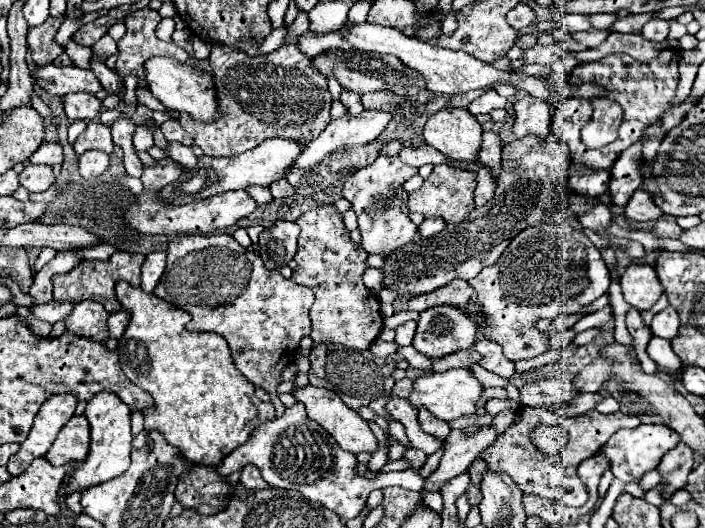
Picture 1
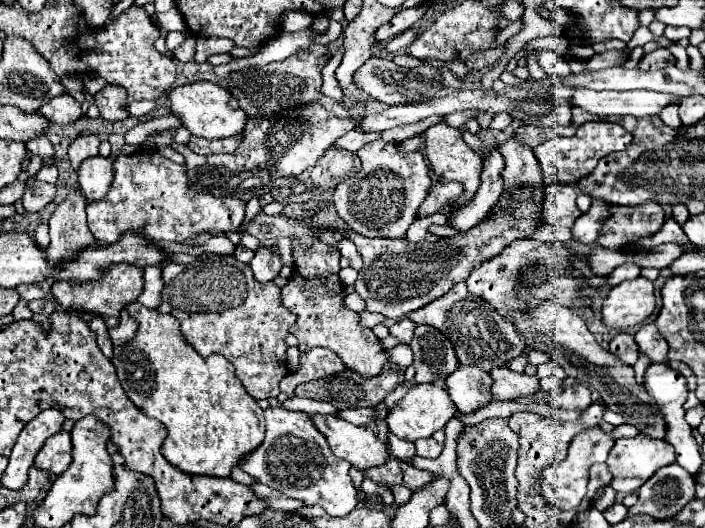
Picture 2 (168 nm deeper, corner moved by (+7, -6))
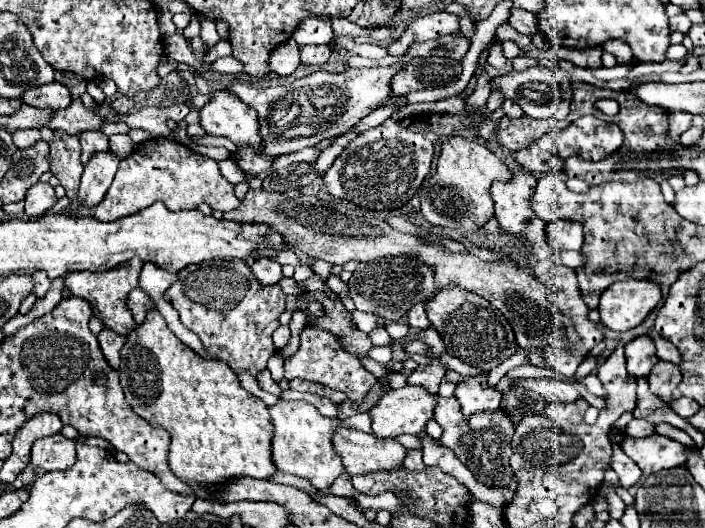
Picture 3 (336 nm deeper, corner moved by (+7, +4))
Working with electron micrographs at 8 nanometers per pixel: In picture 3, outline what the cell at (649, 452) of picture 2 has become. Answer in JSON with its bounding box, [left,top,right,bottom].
[622,436,686,476]

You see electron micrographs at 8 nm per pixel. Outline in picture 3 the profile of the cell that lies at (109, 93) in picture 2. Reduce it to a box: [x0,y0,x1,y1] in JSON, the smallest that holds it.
[112,96,134,114]

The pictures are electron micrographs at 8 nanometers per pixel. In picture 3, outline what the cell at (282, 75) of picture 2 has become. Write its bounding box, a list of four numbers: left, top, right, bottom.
[300,44,330,66]

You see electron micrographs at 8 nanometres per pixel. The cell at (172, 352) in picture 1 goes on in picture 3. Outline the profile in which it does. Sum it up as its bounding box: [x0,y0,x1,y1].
[118,310,276,498]

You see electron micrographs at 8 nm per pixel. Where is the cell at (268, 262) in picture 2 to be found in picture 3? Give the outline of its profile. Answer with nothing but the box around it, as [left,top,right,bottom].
[252,258,282,286]

